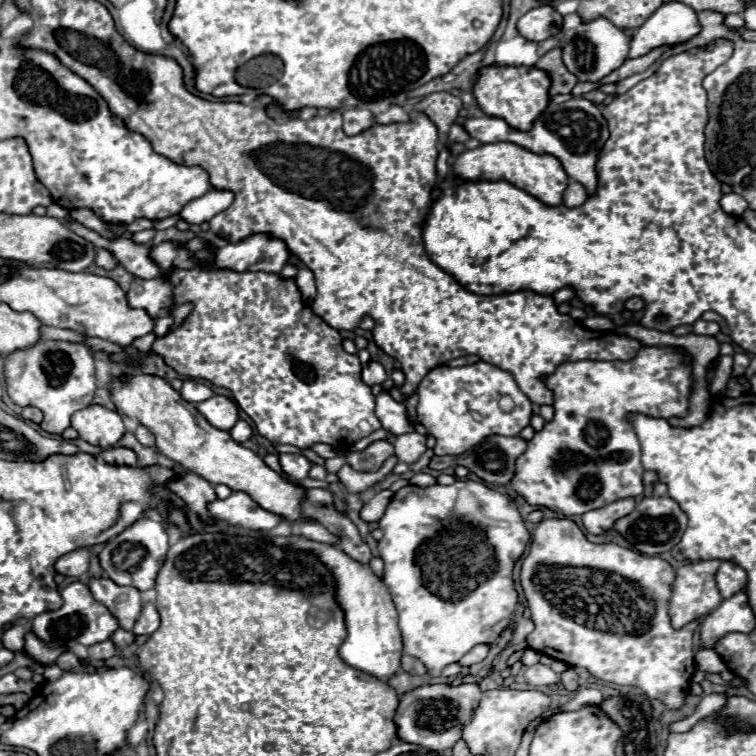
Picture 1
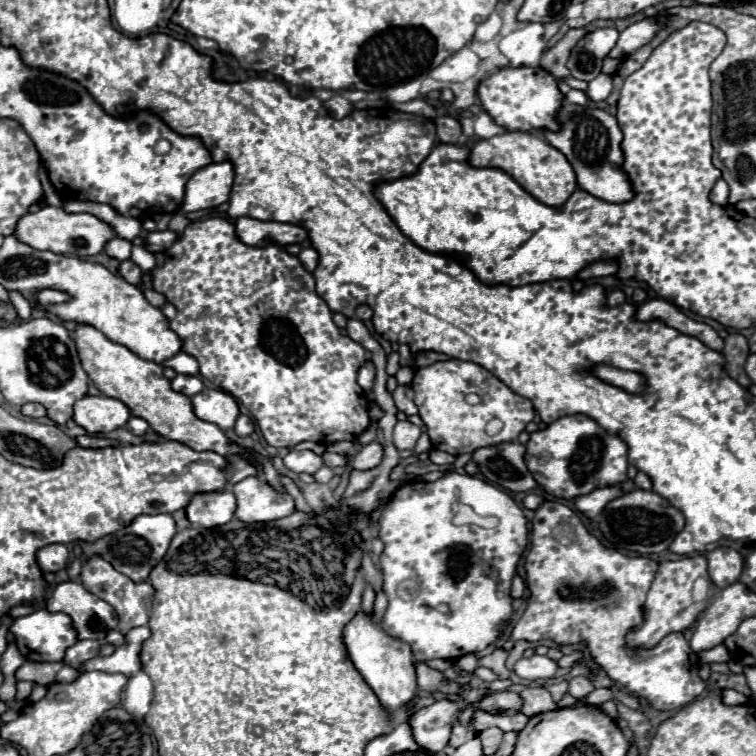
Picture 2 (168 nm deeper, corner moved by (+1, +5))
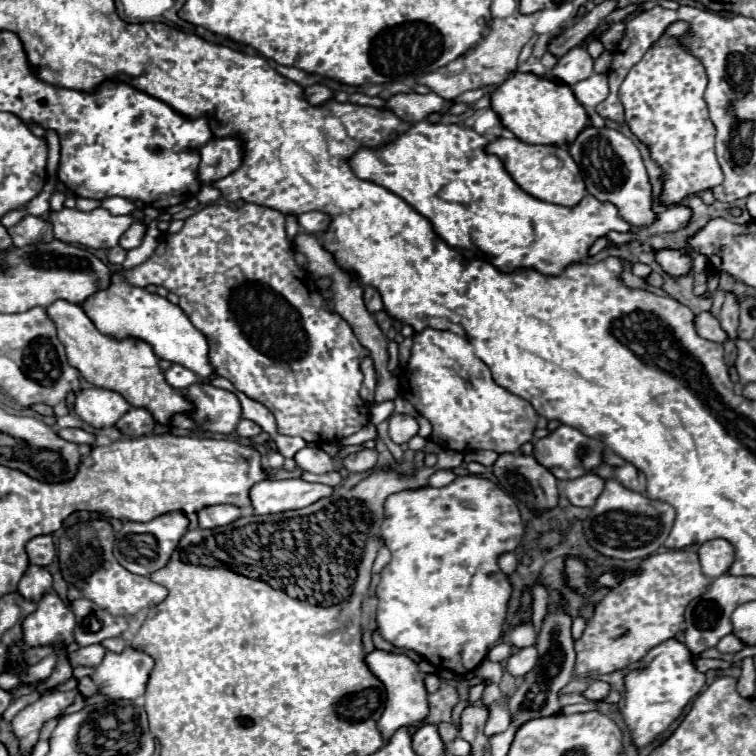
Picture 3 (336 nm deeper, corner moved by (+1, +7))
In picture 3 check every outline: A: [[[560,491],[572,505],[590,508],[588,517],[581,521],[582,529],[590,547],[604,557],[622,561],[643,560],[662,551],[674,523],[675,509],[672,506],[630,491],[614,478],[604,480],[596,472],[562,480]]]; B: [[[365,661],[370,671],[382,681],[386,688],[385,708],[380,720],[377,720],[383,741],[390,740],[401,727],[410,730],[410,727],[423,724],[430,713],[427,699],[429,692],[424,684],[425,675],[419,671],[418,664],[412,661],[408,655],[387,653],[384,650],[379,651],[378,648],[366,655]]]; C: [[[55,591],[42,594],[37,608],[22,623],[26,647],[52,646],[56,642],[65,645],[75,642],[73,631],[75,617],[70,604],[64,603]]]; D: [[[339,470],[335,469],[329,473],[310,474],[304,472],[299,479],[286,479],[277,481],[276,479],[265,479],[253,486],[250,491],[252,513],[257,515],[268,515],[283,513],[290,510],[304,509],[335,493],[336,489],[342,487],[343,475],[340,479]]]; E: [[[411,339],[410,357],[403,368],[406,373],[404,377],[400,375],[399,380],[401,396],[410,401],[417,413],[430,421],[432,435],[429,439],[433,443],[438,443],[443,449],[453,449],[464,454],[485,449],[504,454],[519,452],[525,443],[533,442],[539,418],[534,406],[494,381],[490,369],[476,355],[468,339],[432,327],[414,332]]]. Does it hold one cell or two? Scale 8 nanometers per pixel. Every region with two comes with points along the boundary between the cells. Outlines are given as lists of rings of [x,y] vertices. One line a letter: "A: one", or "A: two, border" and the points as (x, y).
A: two, border (604, 480), (602, 482), (602, 489), (590, 508)
B: one
C: one
D: two, border (301, 478), (322, 482), (336, 488)
E: one

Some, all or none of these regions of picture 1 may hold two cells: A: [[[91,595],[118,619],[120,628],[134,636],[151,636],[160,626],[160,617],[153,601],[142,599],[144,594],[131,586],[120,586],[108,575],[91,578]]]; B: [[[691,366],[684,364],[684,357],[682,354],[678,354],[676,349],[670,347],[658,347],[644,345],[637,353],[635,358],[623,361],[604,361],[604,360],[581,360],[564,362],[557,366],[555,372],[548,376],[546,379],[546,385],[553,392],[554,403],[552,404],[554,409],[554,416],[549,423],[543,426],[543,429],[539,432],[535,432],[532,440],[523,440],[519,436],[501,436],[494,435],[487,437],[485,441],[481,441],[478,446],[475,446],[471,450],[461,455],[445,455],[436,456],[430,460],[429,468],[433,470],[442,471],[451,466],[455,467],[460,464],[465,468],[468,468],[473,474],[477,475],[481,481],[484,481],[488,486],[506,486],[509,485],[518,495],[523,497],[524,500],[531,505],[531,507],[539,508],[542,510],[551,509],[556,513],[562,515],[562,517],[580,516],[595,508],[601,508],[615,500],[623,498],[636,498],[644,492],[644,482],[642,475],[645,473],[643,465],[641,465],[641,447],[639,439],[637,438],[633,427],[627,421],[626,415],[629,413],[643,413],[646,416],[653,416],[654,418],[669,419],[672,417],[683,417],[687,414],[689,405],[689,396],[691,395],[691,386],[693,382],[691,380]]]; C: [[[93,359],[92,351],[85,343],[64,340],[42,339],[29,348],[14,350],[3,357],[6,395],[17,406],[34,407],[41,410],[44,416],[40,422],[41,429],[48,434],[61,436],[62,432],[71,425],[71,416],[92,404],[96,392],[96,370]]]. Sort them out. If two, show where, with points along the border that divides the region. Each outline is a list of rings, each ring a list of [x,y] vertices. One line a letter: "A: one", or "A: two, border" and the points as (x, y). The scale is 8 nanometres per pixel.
A: two, border (146, 601), (138, 616), (130, 631)
B: two, border (527, 441), (524, 452), (515, 461), (514, 474), (507, 484)
C: one

